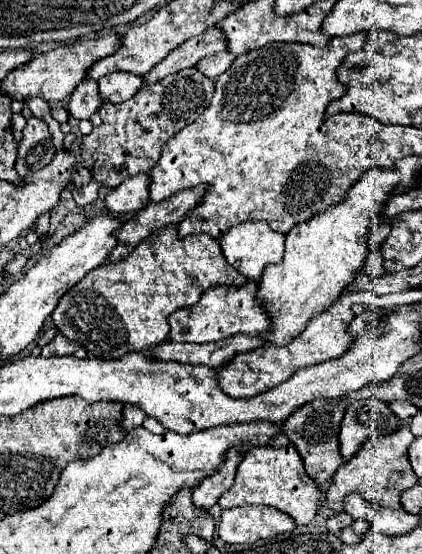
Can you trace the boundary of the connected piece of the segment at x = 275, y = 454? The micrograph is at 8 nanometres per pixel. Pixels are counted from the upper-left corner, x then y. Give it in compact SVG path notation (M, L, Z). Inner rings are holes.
M293 445L287 447L253 447L243 455L235 483L229 491L225 491L219 501L221 509L233 509L239 505L267 505L275 507L287 515L293 517L297 525L307 525L313 521L317 509L323 505L321 491L317 489L315 481L309 479L309 475L303 469L303 461Z

